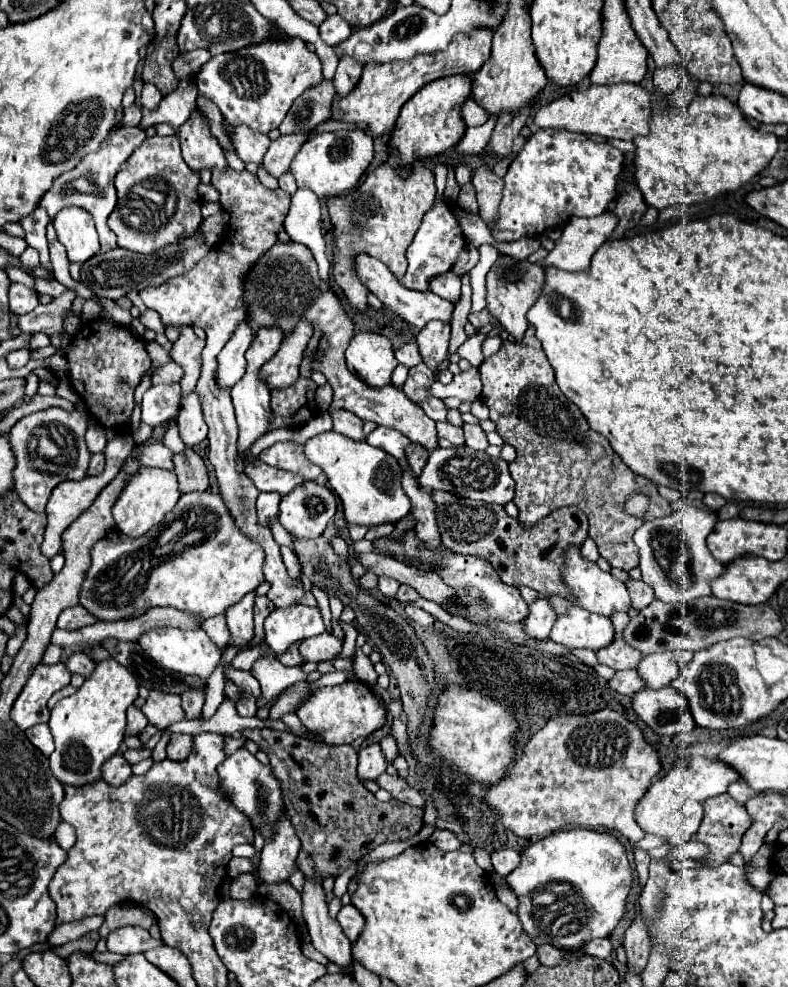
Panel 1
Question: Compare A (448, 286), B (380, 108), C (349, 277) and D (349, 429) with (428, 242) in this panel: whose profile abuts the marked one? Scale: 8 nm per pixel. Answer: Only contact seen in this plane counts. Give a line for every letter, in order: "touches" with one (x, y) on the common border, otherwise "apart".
A: touches (437, 276)
B: apart
C: touches (414, 237)
D: apart

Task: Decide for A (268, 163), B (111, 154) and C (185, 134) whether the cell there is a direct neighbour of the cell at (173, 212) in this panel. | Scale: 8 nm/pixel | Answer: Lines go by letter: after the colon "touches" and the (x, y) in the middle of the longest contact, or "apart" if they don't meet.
A: apart
B: touches (116, 193)
C: touches (182, 156)

